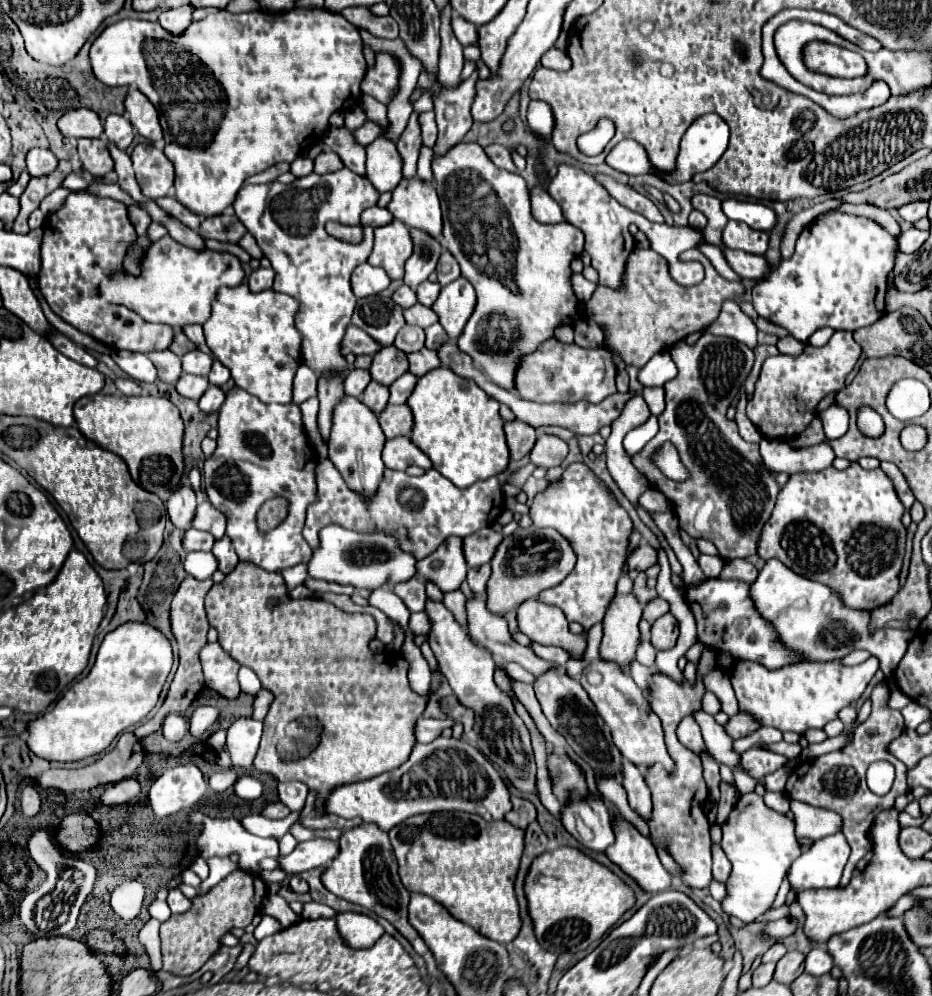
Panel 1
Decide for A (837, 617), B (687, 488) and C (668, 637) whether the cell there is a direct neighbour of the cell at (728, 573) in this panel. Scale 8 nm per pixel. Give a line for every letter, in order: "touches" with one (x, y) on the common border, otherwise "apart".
A: touches (754, 577)
B: touches (737, 557)
C: apart

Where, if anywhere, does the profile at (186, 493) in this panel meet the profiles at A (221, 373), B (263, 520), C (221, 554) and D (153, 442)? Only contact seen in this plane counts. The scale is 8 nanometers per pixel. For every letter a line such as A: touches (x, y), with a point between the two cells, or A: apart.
A: apart
B: apart
C: apart
D: touches (173, 490)

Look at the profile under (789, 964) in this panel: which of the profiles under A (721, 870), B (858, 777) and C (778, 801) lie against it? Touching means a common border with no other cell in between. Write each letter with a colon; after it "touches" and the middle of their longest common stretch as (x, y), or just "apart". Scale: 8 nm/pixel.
A: apart
B: apart
C: apart

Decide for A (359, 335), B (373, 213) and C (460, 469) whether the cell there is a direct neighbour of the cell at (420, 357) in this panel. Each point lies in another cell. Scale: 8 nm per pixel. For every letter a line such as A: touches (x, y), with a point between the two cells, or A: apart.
A: apart
B: apart
C: touches (429, 370)

